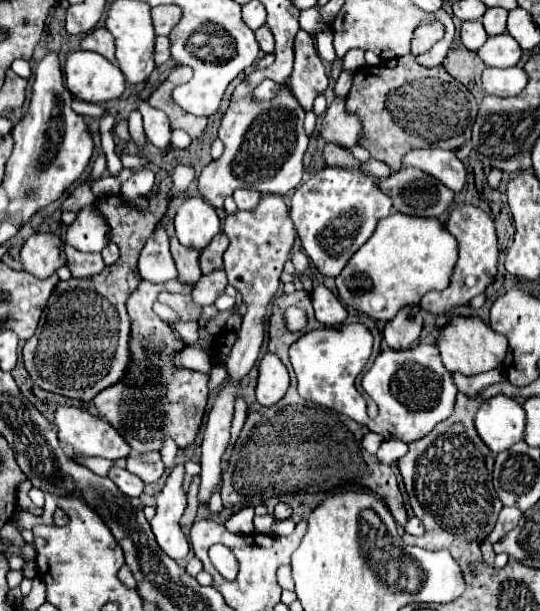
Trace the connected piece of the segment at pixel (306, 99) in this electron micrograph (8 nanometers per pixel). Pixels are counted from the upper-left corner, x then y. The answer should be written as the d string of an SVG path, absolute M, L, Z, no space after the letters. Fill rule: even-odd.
M299 31L295 37L295 67L289 77L289 87L305 113L313 109L313 101L327 87L325 65L317 55L313 37L305 31Z

